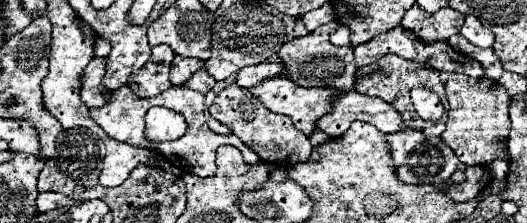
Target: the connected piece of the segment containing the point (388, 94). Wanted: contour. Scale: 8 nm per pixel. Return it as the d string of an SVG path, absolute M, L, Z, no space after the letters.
M387 54L383 58L379 58L375 64L369 64L365 68L359 68L357 70L357 80L354 83L354 89L361 94L367 96L377 96L389 104L393 104L401 114L403 114L403 120L405 120L405 128L427 128L429 124L433 122L425 122L423 118L417 116L415 108L413 108L413 102L409 98L409 92L413 86L425 86L425 88L431 88L435 90L441 98L445 98L445 88L443 88L443 82L437 74L437 70L429 68L427 64L421 64L421 62L413 62L413 60L403 60L399 56L393 56L393 54Z

